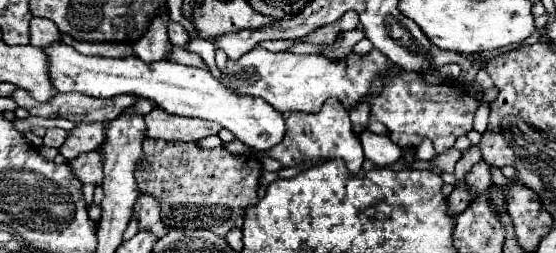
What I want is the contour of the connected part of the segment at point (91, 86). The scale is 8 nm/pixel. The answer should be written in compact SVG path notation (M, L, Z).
M53 43L43 47L47 55L47 69L53 81L53 87L63 91L79 91L89 97L115 97L115 95L135 95L149 99L163 111L171 115L197 117L205 121L215 121L229 129L239 141L249 145L255 151L269 151L281 143L285 135L285 119L269 103L257 97L237 95L217 79L211 77L209 69L187 67L175 61L157 61L145 63L139 57L125 59L107 59L107 57L89 57L81 55L65 43Z

